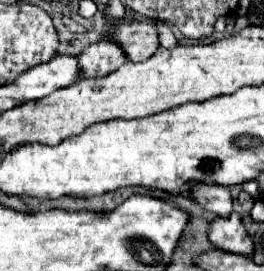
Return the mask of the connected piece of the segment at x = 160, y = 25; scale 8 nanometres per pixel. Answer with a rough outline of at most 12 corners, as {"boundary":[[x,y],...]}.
{"boundary":[[157,22],[160,45],[176,46],[176,36],[164,22]]}

